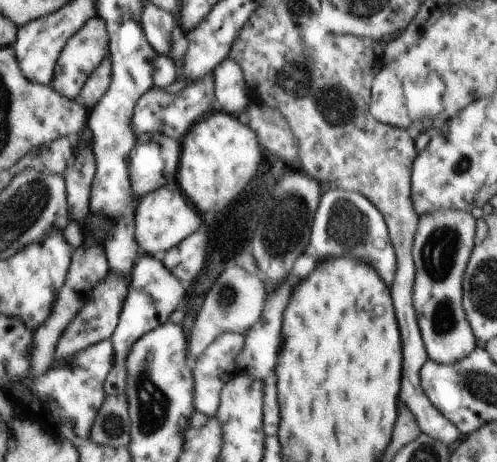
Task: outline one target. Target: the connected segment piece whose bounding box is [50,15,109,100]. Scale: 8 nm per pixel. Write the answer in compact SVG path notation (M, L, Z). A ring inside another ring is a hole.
M96 15L78 31L71 36L62 49L56 66L54 76L51 78L50 86L69 99L78 99L80 91L84 88L88 77L96 70L96 67L109 56L109 36L102 17Z

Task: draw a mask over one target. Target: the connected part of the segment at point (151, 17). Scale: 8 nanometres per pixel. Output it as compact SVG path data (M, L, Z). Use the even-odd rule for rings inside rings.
M148 2L141 16L141 23L148 42L157 54L169 56L172 30L176 26L173 14Z

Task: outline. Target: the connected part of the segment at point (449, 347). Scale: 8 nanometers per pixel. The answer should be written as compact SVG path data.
M442 209L419 217L412 256L416 274L413 305L430 359L452 364L467 357L477 346L463 307L463 276L474 245L476 219L471 211Z

